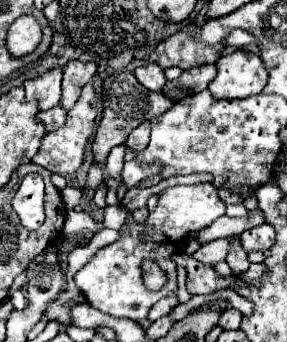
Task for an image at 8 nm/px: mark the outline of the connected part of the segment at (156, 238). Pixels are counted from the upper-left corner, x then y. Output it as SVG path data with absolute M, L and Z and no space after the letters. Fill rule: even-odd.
M192 184L192 186L174 186L166 188L160 194L158 206L154 212L150 212L146 224L136 224L130 216L128 222L122 228L122 238L110 246L100 248L90 262L74 276L76 286L86 296L88 304L120 318L132 318L132 320L144 320L148 318L148 312L156 300L168 296L172 290L176 290L176 264L170 260L170 256L176 252L170 244L182 244L186 232L194 232L200 228L210 226L216 218L220 218L226 210L226 204L218 196L216 188L212 184ZM142 260L156 260L158 266L166 272L168 280L164 288L150 290L144 284L144 274L140 268Z

